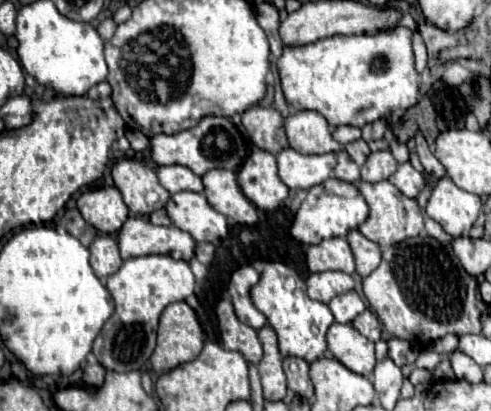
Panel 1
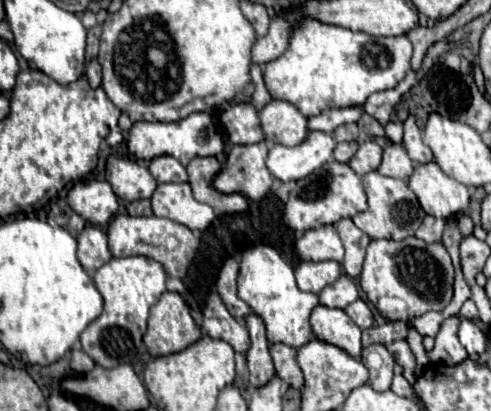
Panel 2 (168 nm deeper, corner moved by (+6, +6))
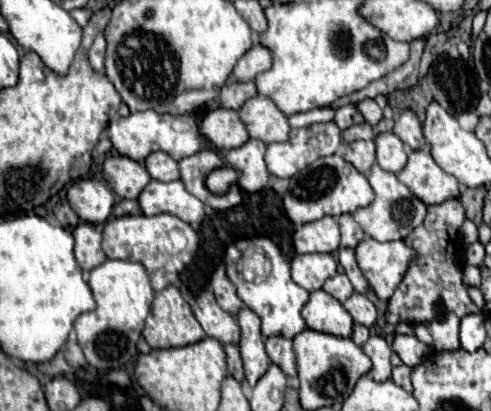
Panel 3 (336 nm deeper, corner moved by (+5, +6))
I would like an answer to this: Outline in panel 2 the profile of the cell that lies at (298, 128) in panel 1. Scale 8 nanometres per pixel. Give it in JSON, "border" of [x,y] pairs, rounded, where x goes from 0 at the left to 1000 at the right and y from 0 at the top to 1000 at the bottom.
{"border":[[[554,243],[530,268],[538,331],[578,355],[615,350],[631,321],[627,287],[591,248]]]}

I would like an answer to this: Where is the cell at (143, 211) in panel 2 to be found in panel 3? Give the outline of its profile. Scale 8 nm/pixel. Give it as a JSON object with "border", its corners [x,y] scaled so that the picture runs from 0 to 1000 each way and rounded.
{"border":[[[246,487],[234,506],[230,506],[230,526],[255,526],[255,521],[283,521],[287,506],[275,487]]]}

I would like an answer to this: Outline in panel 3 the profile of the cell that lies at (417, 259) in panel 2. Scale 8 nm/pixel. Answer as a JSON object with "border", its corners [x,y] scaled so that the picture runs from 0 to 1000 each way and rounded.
{"border":[[[739,579],[723,603],[727,642],[776,730],[792,730],[813,696],[845,613],[817,584],[768,589]]]}

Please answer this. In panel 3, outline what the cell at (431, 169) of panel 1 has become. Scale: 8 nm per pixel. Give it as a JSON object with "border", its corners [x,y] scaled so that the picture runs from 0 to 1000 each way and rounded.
{"border":[[[821,268],[800,307],[800,321],[817,336],[821,350],[829,350],[837,365],[853,365],[866,350],[862,321],[857,321],[857,297],[849,292],[841,268]]]}

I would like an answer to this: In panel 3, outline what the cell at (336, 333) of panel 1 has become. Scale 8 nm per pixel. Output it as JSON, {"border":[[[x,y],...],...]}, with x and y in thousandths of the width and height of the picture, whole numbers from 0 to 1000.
{"border":[[[637,706],[621,749],[613,754],[617,779],[633,803],[666,808],[682,818],[715,818],[719,808],[719,774],[699,749],[690,730],[670,720],[662,706]]]}

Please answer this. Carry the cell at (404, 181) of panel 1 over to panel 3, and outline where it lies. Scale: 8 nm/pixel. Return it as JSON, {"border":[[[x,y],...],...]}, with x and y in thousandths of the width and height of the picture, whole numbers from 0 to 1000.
{"border":[[[780,321],[764,336],[768,399],[788,418],[813,418],[829,399],[829,360],[800,321]]]}

